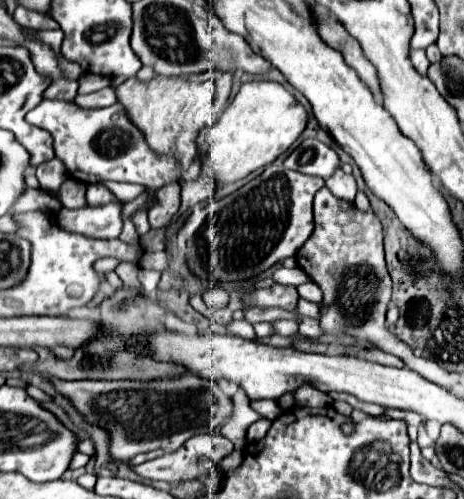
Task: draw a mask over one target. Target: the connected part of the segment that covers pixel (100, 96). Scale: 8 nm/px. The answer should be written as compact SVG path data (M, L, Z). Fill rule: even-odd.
M107 86L107 88L103 88L103 90L93 92L93 94L75 96L73 102L79 104L81 108L105 108L105 106L115 104L115 102L117 102L117 96L115 96L115 88L113 88L113 86Z

